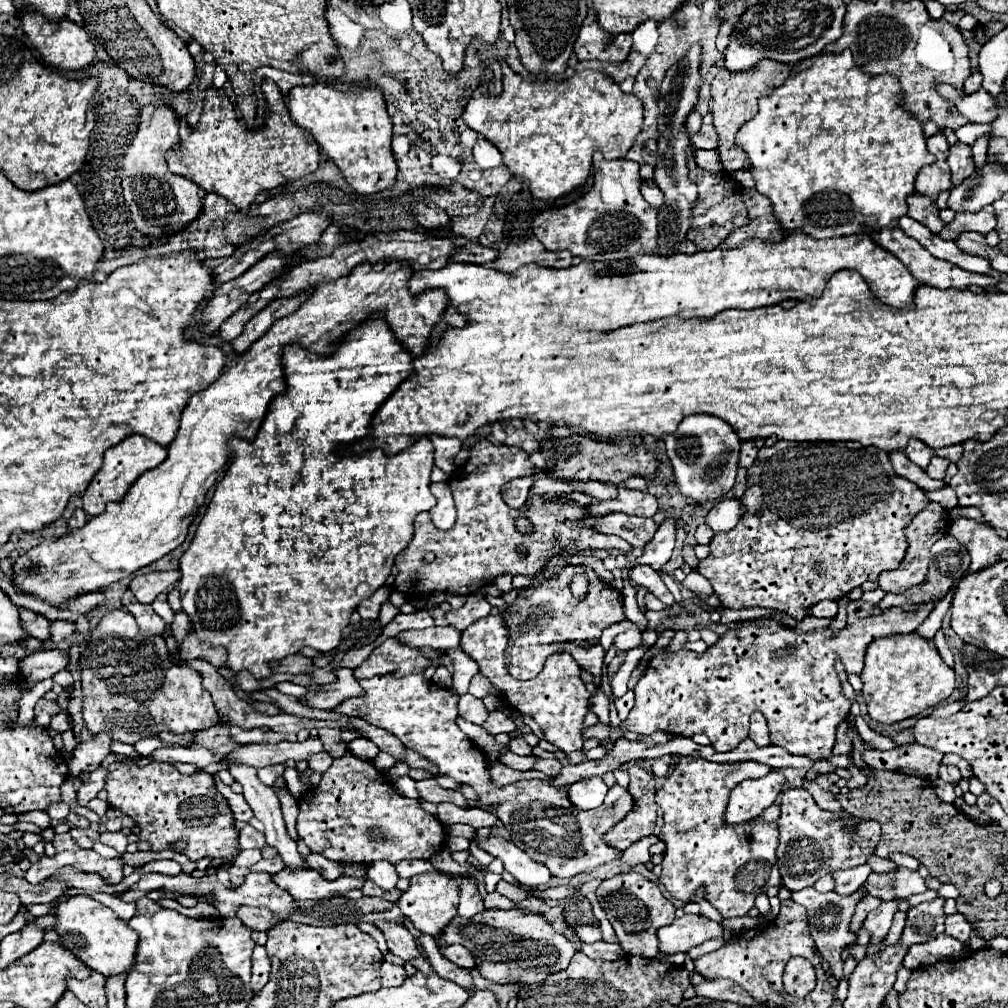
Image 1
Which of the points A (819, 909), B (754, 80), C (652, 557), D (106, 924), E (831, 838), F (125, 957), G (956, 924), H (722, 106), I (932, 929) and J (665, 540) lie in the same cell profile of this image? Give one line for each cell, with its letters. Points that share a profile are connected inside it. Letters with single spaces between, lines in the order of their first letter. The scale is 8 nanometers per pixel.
A
B H
C J
D F
E
G
I

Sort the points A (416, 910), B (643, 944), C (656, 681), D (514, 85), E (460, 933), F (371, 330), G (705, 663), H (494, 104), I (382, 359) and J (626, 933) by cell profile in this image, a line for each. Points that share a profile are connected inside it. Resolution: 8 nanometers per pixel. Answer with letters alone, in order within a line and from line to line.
A
B J
C G
D H
E
F I

